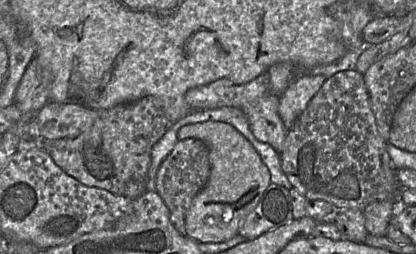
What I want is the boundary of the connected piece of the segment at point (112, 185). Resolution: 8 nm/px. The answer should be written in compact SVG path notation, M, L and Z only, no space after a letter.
M154 96L95 111L99 118L78 137L35 140L37 149L48 153L58 167L79 183L122 196L128 181L146 182L152 148L169 125L161 109L160 99Z

